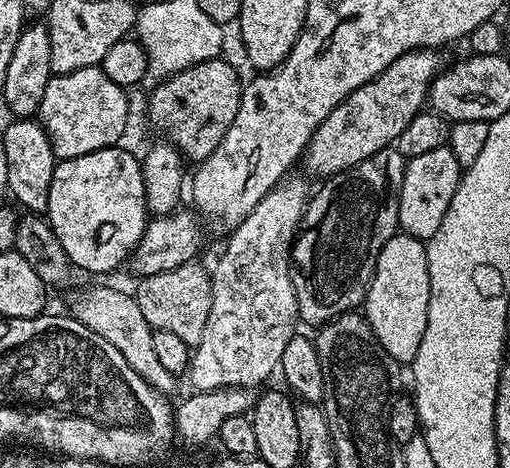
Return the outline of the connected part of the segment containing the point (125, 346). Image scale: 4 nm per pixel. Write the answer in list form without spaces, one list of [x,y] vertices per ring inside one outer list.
[[[94,286],[83,298],[78,298],[71,304],[69,313],[80,324],[92,328],[92,332],[104,336],[108,344],[113,344],[123,354],[124,360],[132,364],[134,371],[153,390],[159,390],[167,396],[173,395],[176,376],[160,365],[160,360],[156,357],[156,348],[152,345],[154,331],[151,330],[148,320],[144,320],[144,312],[140,312],[140,304],[133,293],[125,294],[114,286]]]

